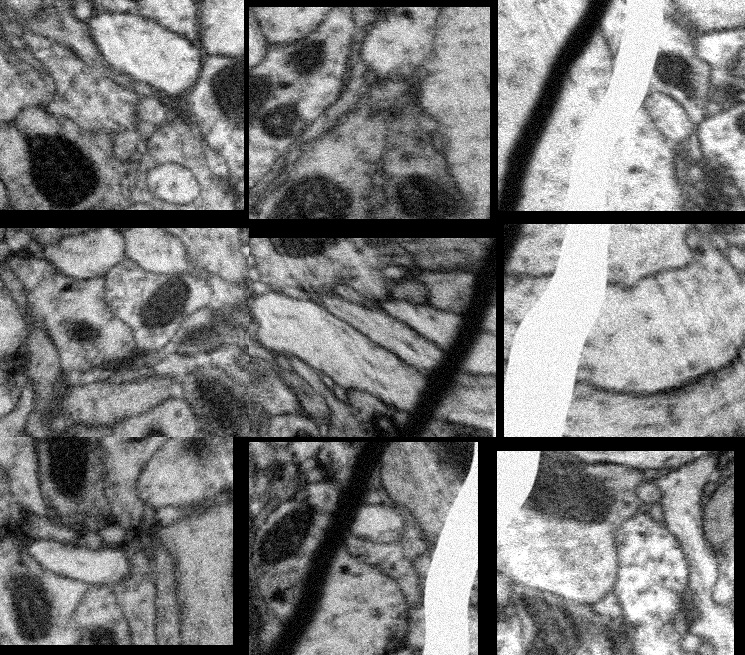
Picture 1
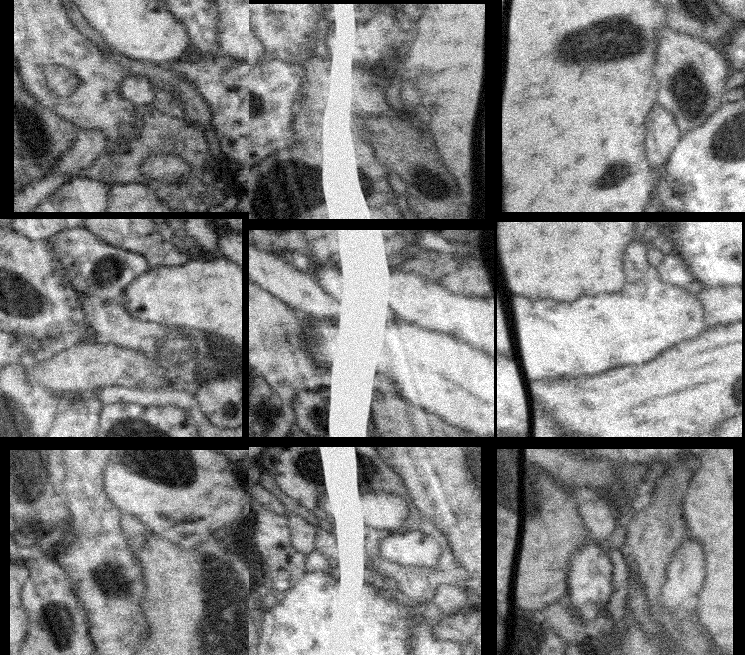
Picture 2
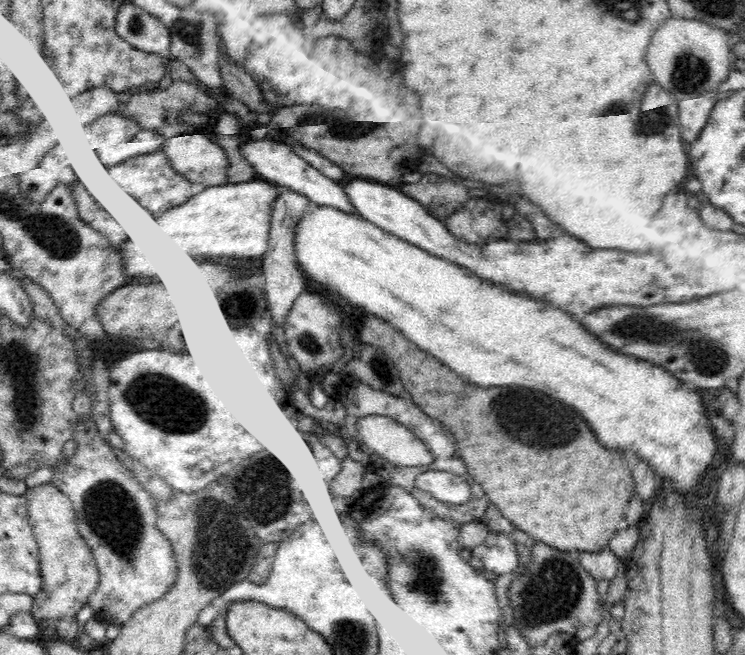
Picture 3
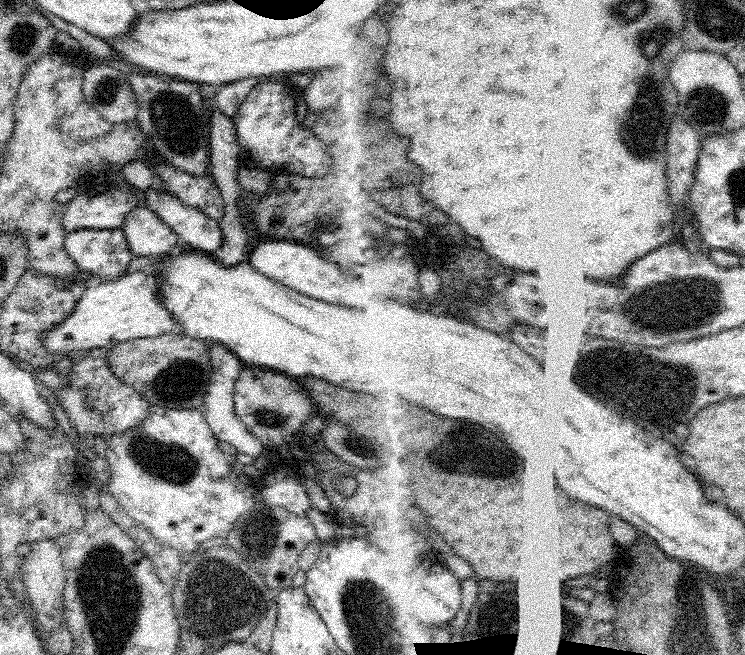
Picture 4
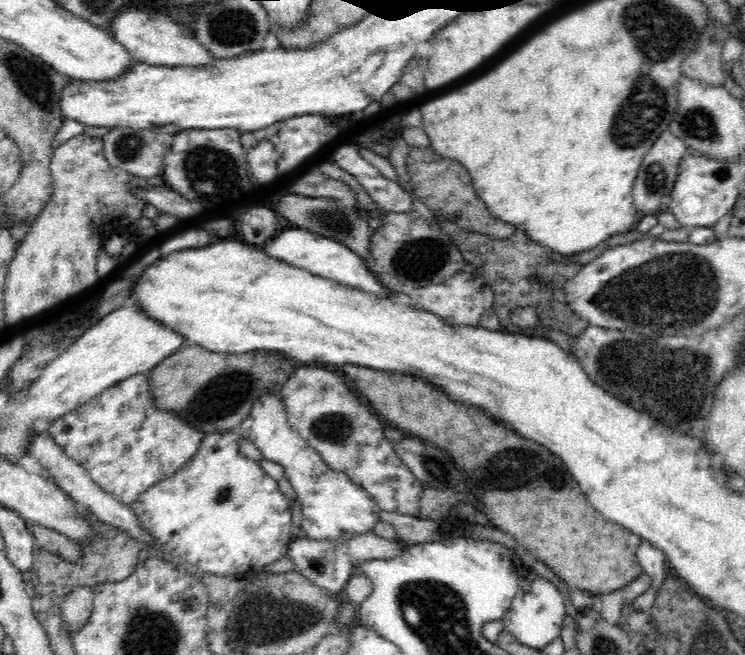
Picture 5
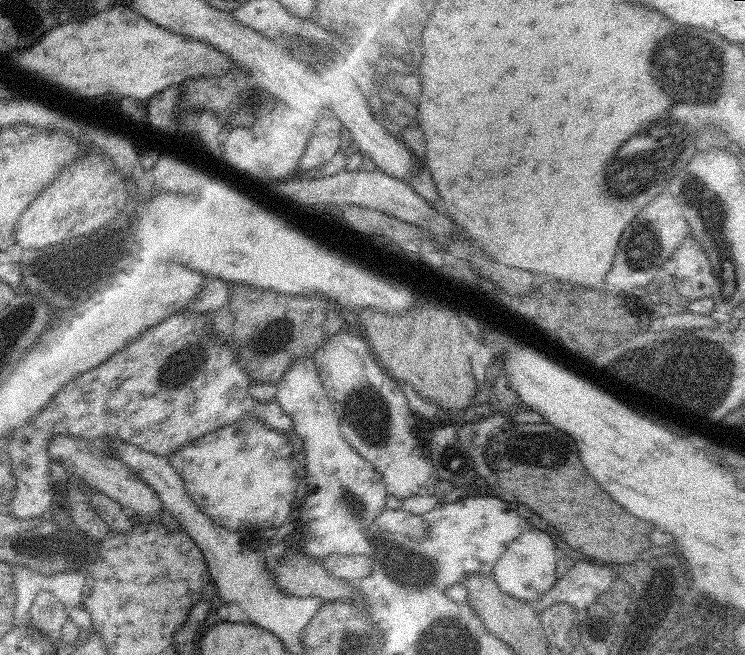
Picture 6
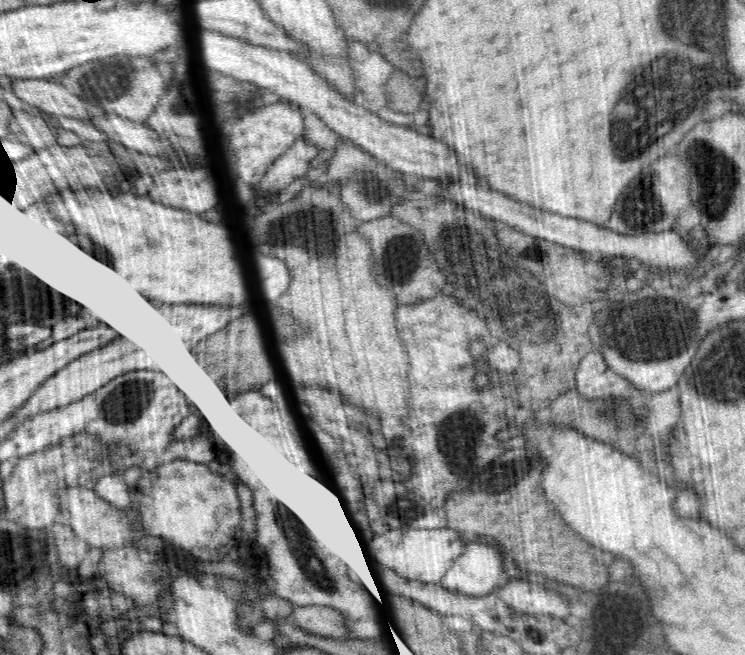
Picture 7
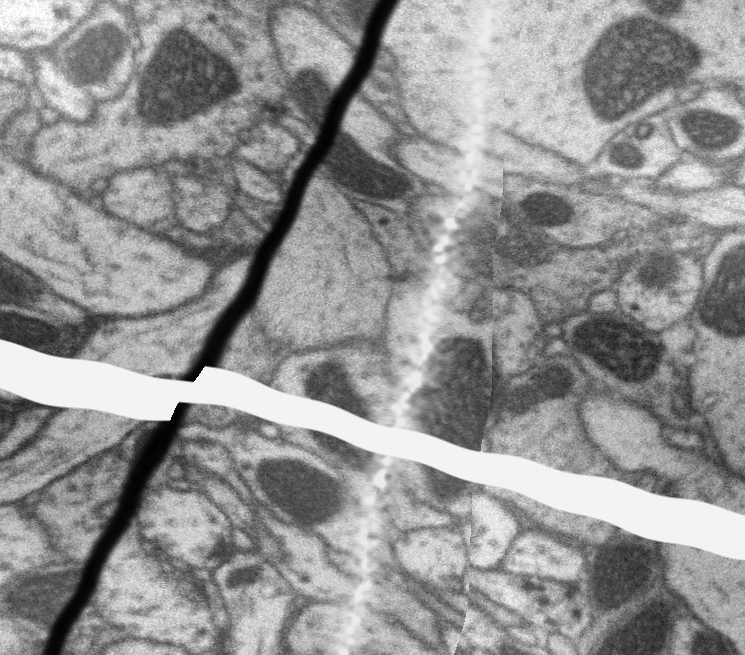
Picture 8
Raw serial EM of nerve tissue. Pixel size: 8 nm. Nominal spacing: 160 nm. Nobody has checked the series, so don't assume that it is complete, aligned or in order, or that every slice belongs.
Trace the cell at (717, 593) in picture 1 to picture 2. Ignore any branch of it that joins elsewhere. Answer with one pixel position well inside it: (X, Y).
(687, 571)

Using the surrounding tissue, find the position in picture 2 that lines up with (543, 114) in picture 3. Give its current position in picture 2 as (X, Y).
(551, 157)

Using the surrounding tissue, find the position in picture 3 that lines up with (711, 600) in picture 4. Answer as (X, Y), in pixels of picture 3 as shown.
(707, 597)

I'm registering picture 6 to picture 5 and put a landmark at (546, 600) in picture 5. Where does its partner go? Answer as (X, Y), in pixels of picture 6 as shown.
(539, 565)

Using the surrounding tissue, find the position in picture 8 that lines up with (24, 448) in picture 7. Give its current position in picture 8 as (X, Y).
(57, 492)

